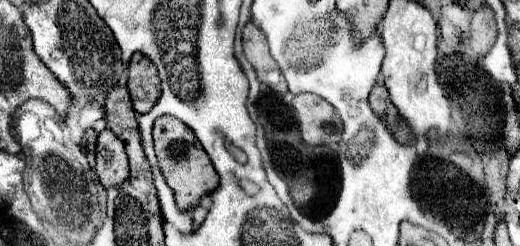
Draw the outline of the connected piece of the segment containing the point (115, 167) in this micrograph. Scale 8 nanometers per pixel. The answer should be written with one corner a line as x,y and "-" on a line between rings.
103,130
97,138
95,172
105,190
113,186
121,186
129,174
129,164
127,164
127,154
123,150
123,142
111,130

